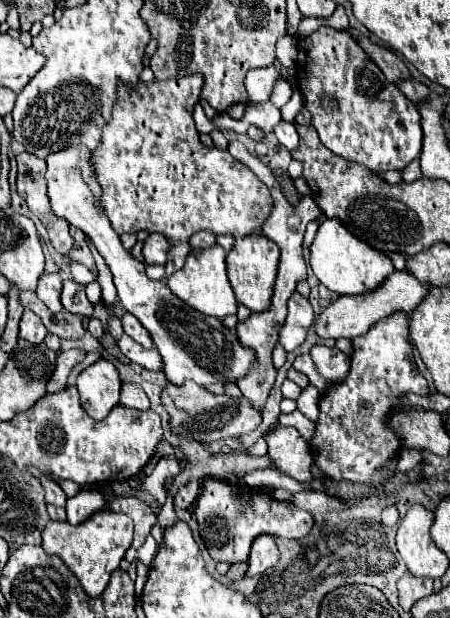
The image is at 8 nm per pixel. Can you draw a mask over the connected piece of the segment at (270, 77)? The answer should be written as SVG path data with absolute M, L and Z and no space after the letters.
M269 66L269 68L257 68L247 72L245 76L245 90L249 94L249 102L265 102L271 96L273 84L279 78L279 72Z

